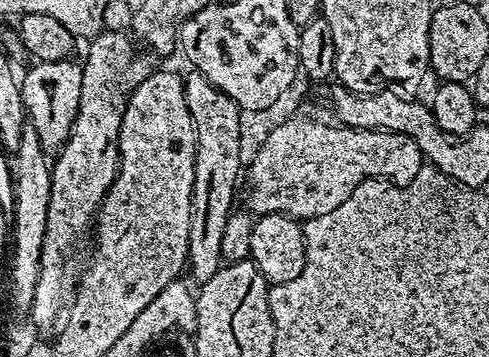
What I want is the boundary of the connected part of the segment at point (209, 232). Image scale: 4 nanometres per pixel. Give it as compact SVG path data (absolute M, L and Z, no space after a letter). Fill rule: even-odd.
M190 72L184 80L186 87L186 106L189 107L190 117L193 119L194 131L195 131L195 155L194 155L194 181L193 181L193 195L191 196L191 213L190 213L190 229L189 229L189 251L187 252L187 273L191 275L190 280L198 286L203 286L208 282L222 268L223 260L221 257L221 240L225 233L225 225L228 222L228 215L234 210L233 199L235 197L235 191L237 189L237 183L241 181L241 174L243 171L243 162L241 163L241 111L237 105L232 103L227 96L220 92L219 89L213 88L211 84L201 75L196 72Z

